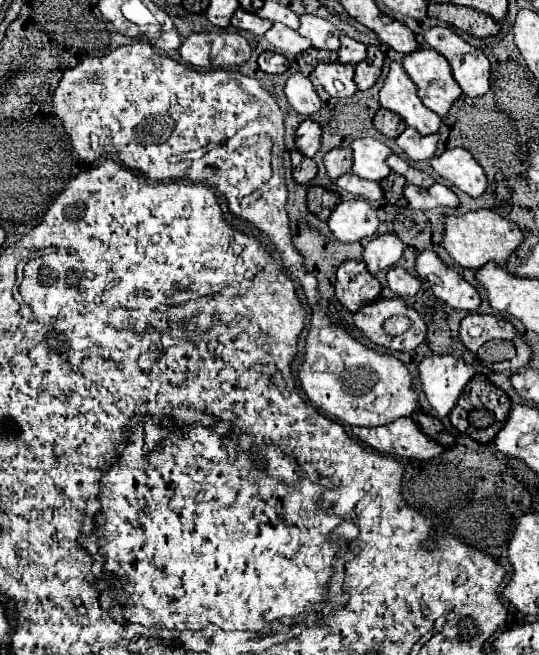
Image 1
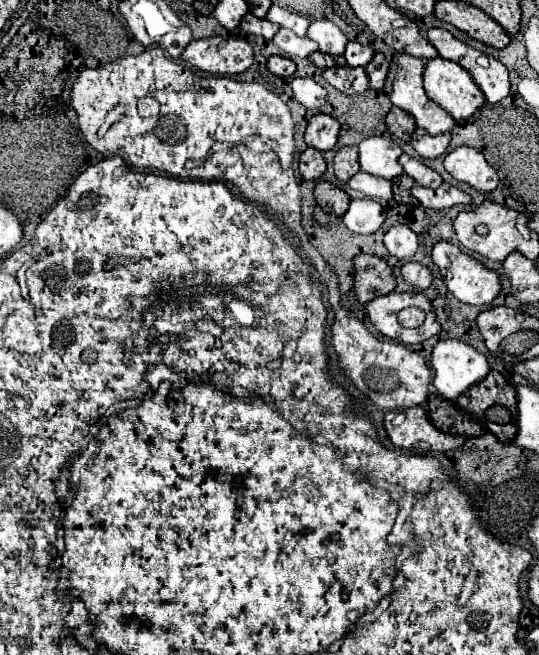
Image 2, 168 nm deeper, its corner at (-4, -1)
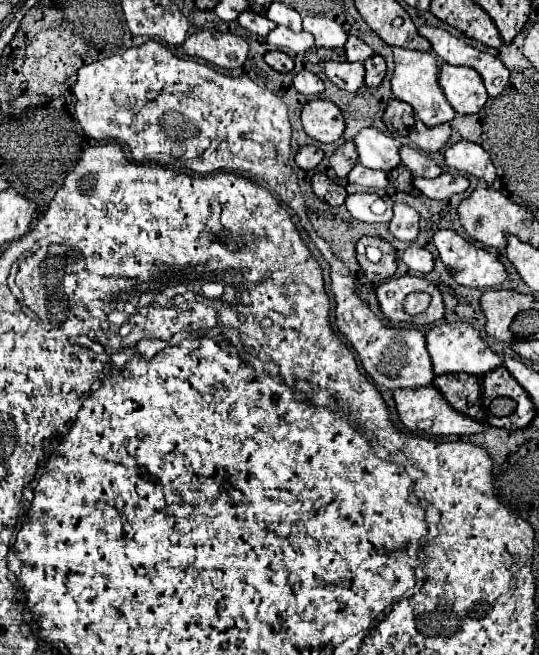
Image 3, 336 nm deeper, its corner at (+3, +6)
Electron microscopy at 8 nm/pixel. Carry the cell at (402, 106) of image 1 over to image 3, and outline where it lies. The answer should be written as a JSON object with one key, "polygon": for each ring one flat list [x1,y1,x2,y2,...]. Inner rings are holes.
{"polygon":[[394,47,394,65,396,65,396,71,392,77,392,93,394,93,394,97,412,105,418,121,422,121,426,127,436,127,436,125,448,123,456,117,456,111,446,101,442,87,438,85,438,59,432,53]]}

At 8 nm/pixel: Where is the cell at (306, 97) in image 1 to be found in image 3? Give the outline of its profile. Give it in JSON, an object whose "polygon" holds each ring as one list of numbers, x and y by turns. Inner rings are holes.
{"polygon":[[300,71,294,77,294,87,304,95,320,95,324,91,324,81,310,71]]}

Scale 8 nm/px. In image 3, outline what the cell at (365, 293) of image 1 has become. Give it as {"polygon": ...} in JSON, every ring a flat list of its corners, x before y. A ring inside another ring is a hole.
{"polygon":[[362,237,356,245,356,253,358,253,358,263,360,263,364,275,374,283,390,279,398,269,394,247,380,237],[370,245,378,247,382,251,382,259,378,263,370,263,368,257,366,257,366,247,370,247]]}

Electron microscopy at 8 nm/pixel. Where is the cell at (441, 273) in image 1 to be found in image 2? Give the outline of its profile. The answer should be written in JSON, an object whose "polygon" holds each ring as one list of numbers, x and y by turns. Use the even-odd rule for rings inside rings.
{"polygon":[[437,242,433,246,433,252,431,252,431,258,435,262,435,266,439,268,441,272,441,278,447,286,447,290,461,302,465,304,471,304,471,306,483,306,483,304,491,304,499,290,501,290,501,284,499,284,499,276,497,272,493,270,487,270,483,264,479,264,477,260,469,258,467,254,463,254,457,246,453,246,451,242]]}

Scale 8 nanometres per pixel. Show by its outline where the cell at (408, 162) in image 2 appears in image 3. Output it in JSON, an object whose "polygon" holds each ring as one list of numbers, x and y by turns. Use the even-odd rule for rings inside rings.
{"polygon":[[402,147,400,157,402,157,402,165,408,167,414,177,430,177,432,179,442,173,442,169,430,157,422,155,420,151,416,151,412,147]]}

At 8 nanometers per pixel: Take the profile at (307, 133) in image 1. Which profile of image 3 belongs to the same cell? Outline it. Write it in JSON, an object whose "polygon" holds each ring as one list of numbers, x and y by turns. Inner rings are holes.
{"polygon":[[312,99,304,105,302,125,306,135,320,143,338,141,346,129,342,111,326,99]]}

